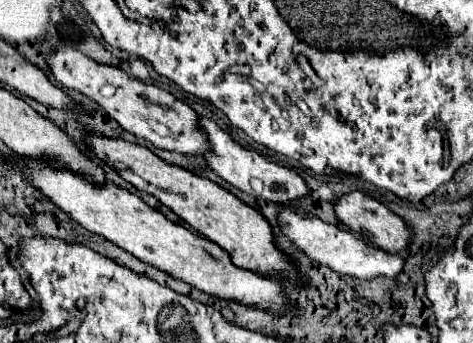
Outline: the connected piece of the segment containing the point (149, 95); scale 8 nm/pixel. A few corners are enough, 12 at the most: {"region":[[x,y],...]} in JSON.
{"region":[[68,46],[46,58],[62,88],[126,132],[204,154],[198,114],[170,92]]}

